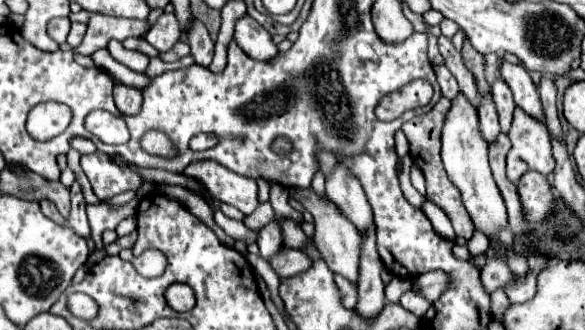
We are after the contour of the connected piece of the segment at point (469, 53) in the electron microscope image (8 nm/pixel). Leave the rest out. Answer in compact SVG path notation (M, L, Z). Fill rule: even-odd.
M468 40L464 42L462 58L464 58L468 70L472 70L474 78L476 78L476 82L478 82L478 90L480 90L480 94L488 92L488 84L486 84L486 80L484 80L484 62L482 62L482 54L476 52Z

